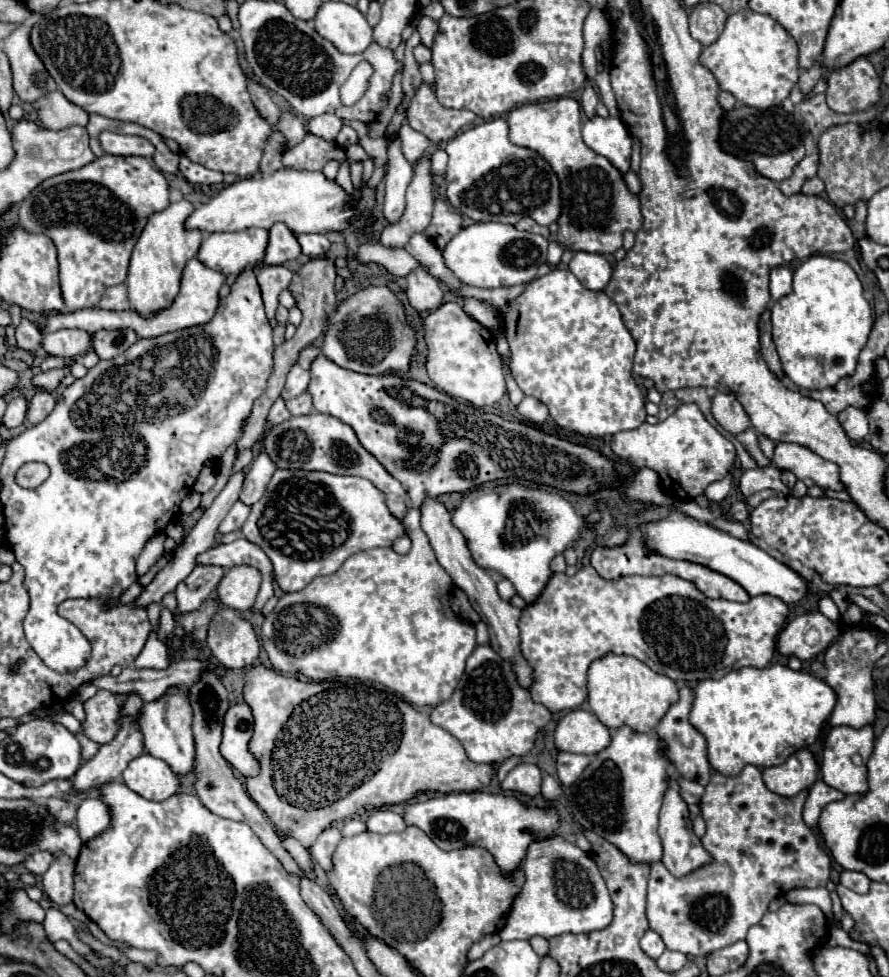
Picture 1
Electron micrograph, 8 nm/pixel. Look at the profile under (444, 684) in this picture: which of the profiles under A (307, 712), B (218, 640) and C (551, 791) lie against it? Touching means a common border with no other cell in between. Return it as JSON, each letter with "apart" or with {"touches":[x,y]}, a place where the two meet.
{"A":{"touches":[340,680]},"B":{"touches":[259,637]},"C":"apart"}

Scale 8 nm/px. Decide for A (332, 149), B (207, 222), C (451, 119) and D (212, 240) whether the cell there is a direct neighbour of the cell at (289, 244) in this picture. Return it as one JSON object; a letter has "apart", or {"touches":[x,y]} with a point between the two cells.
{"A":"apart","B":{"touches":[285,225]},"C":"apart","D":{"touches":[266,247]}}

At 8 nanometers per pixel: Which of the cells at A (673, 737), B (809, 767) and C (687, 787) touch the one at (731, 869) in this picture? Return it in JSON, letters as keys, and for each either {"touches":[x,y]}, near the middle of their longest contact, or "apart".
{"A":{"touches":[709,778]},"B":{"touches":[779,793]},"C":{"touches":[701,795]}}

